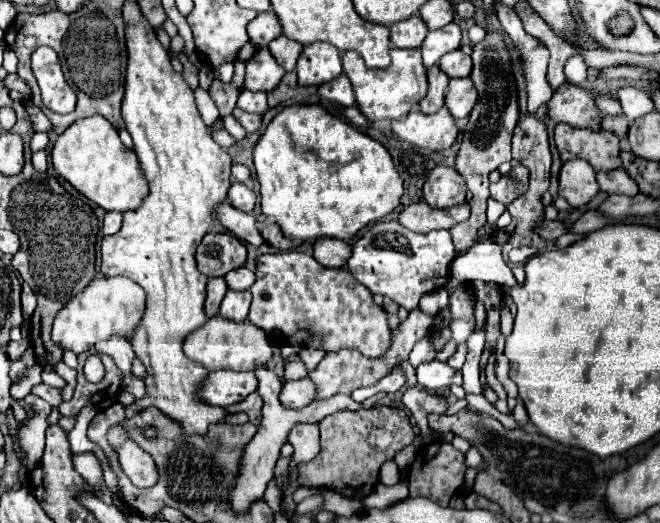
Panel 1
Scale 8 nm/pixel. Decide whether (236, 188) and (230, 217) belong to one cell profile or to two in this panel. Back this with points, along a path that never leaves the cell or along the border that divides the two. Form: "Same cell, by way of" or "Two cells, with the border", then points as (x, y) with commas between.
Two cells, with the border (227, 201), (234, 208), (237, 208), (238, 210), (245, 212), (246, 214), (252, 213)

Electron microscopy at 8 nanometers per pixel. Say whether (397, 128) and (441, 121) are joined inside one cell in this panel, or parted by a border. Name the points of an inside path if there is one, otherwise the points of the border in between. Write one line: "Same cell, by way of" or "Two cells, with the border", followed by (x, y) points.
Same cell, by way of (420, 132)

